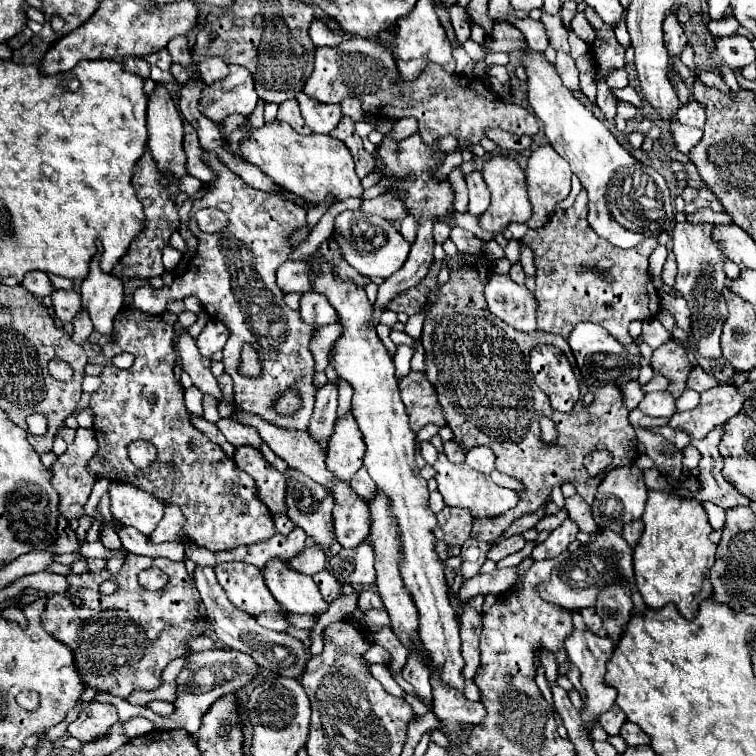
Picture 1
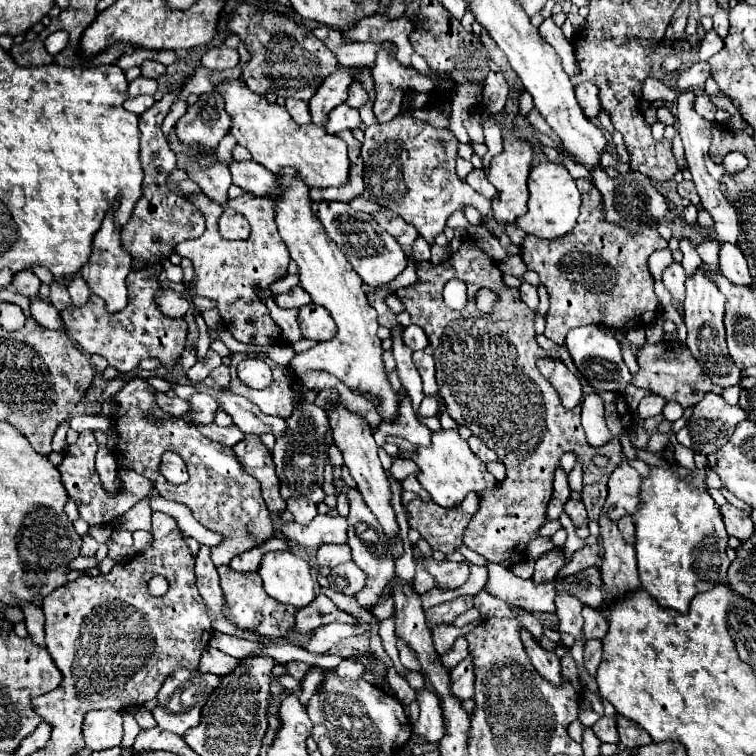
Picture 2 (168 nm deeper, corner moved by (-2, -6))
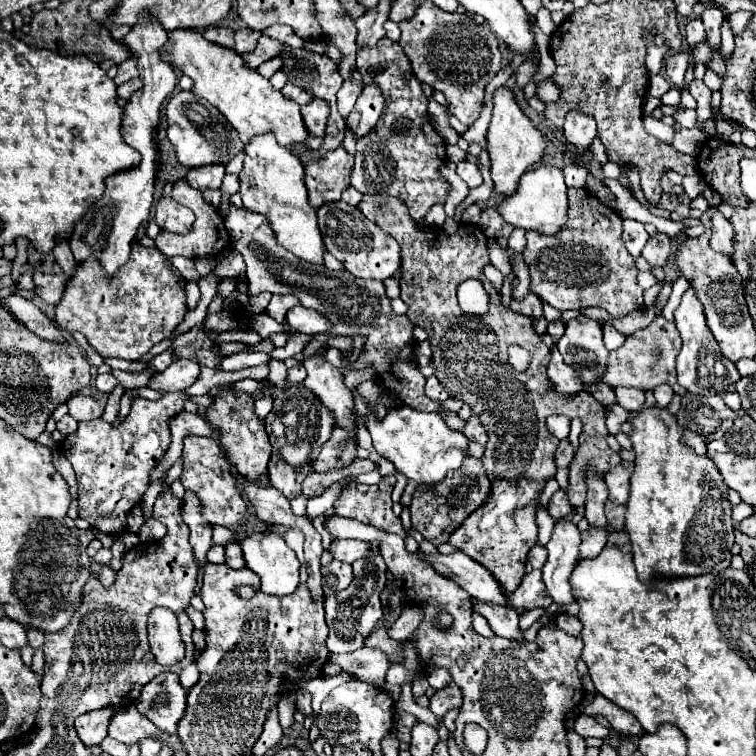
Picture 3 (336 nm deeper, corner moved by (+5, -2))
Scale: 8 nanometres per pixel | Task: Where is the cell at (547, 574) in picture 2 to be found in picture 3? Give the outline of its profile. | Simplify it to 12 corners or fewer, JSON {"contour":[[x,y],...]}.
{"contour":[[540,569],[526,573],[508,603],[518,613],[550,607]]}

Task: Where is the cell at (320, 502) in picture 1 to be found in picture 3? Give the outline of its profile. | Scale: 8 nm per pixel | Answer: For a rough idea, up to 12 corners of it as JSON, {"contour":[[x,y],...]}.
{"contour":[[304,385],[274,387],[264,421],[270,485],[286,499],[330,437],[330,411]]}

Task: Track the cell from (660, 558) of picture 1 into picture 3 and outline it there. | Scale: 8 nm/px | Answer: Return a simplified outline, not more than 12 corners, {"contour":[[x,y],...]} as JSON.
{"contour":[[656,405],[630,417],[638,577],[728,569],[716,465]]}

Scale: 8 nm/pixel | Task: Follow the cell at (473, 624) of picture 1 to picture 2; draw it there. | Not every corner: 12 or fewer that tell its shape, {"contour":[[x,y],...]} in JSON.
{"contour":[[471,655],[451,669],[451,695],[473,697]]}

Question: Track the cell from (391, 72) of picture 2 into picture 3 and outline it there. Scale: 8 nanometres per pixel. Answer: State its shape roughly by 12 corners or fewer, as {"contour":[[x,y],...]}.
{"contour":[[366,85],[346,121],[368,135],[382,115],[380,87]]}

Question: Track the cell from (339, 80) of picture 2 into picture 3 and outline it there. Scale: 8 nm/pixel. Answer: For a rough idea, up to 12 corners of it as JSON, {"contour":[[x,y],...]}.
{"contour":[[314,99],[302,107],[310,135],[324,135],[330,105]]}

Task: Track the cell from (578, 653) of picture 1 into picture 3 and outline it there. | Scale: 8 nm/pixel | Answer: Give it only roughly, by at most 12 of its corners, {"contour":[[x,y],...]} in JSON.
{"contour":[[556,521],[542,567],[556,605],[574,601],[578,563],[578,527]]}

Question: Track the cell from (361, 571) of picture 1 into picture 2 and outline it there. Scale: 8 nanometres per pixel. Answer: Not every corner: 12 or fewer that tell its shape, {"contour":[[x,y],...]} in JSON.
{"contour":[[353,561],[333,567],[331,589],[353,597],[365,573]]}

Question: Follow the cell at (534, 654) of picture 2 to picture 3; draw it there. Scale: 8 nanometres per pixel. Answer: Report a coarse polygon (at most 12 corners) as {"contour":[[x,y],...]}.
{"contour":[[478,603],[478,611],[496,635],[524,641],[518,613],[512,607]]}

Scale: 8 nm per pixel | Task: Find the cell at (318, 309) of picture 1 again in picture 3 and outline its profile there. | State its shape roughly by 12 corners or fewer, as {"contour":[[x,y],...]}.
{"contour":[[302,305],[290,309],[292,329],[320,335],[332,329],[330,321]]}

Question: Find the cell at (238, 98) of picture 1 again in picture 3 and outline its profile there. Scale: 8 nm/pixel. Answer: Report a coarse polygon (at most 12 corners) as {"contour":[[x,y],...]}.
{"contour":[[178,91],[168,139],[184,167],[228,163],[242,143],[206,99]]}

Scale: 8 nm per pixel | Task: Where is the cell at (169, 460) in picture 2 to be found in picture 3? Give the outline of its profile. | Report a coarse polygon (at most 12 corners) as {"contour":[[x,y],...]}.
{"contour":[[134,397],[112,429],[80,421],[62,453],[80,519],[104,533],[148,489],[190,397]]}

